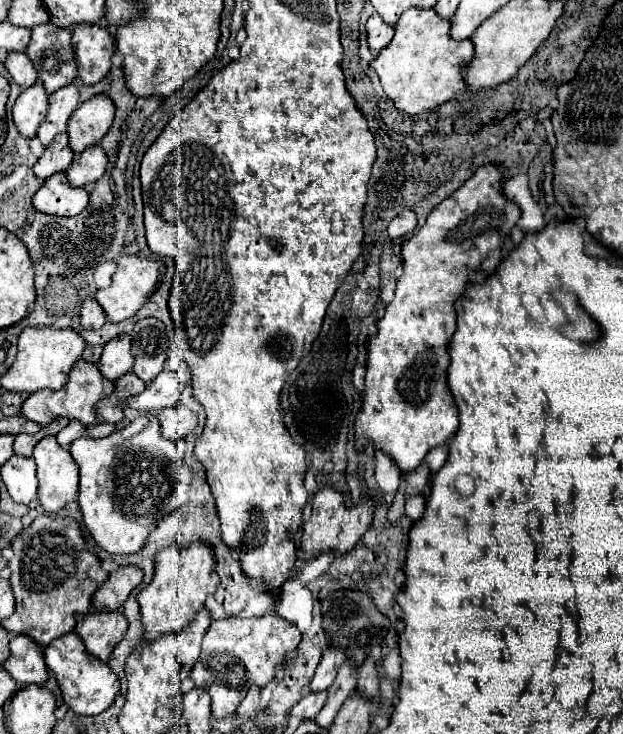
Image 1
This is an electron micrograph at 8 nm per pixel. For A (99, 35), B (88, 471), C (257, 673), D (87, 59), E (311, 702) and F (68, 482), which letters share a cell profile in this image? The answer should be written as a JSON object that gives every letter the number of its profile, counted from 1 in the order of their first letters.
{"A":1,"B":2,"C":3,"D":1,"E":4,"F":5}

